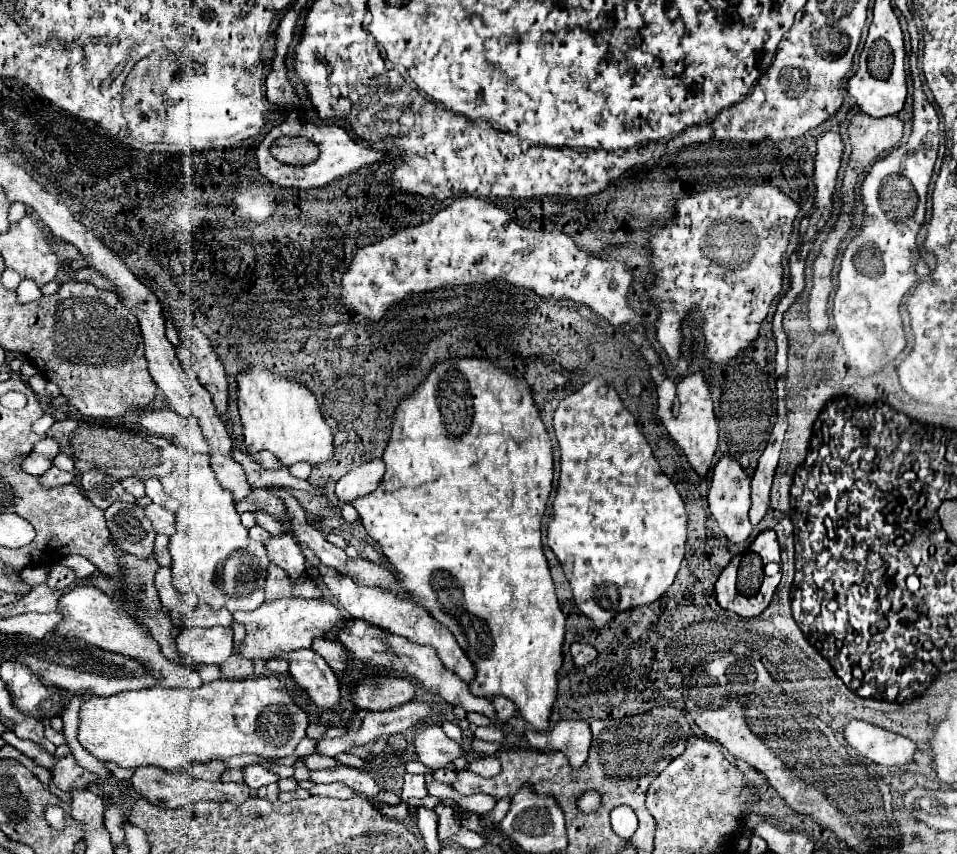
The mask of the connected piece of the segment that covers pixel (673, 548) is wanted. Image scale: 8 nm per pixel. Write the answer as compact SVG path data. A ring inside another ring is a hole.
M592 378L564 398L554 412L552 428L560 446L560 478L548 522L548 546L570 582L578 608L602 628L618 612L652 604L672 586L684 558L686 510L676 486L660 470L634 416L602 378Z

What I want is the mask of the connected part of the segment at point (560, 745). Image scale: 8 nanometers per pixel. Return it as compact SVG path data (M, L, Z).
M560 720L550 732L526 732L532 748L540 752L562 752L566 754L570 766L578 768L586 762L592 732L584 720Z

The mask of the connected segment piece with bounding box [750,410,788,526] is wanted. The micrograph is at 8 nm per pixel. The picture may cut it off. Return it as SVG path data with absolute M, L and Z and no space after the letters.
M776 410L776 422L774 422L768 446L762 452L758 468L752 476L752 508L750 508L752 526L758 526L758 522L770 510L770 488L772 488L772 478L774 478L776 466L778 466L780 446L782 446L782 438L784 438L786 428L788 428L786 410Z

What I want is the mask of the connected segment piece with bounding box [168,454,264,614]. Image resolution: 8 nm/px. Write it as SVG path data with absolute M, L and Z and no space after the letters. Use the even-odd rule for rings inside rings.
M194 454L190 458L190 466L180 480L180 490L174 496L180 500L180 510L176 514L176 534L168 544L172 554L172 586L184 594L196 594L212 610L228 608L232 614L236 610L256 610L264 602L264 592L222 592L220 586L226 560L234 552L248 550L250 538L234 508L232 494L218 484L208 454Z

